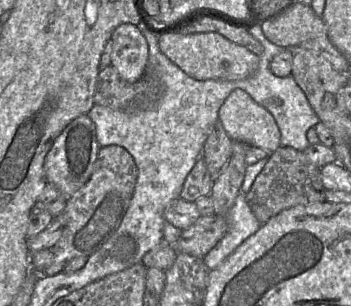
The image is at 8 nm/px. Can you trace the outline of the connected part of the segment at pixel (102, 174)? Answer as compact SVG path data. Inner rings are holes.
M118 145L100 147L90 179L67 199L64 210L54 219L63 226L62 235L52 247L52 264L44 271L34 270L37 278L63 272L72 259L91 256L111 238L130 205L137 176L135 161L126 149Z

